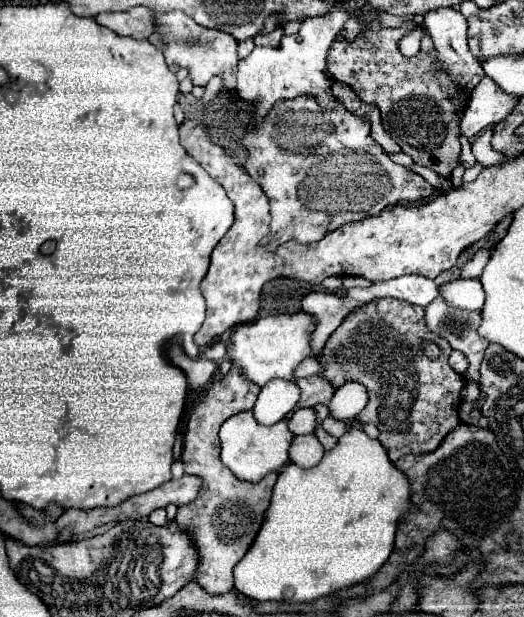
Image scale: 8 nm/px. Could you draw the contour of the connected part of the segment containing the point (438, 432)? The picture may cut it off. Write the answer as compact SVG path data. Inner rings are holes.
M378 298L370 300L364 306L354 308L344 322L330 334L324 350L316 356L316 360L322 364L322 370L318 376L328 380L334 390L340 388L346 382L358 382L366 386L368 390L368 404L366 408L352 418L352 422L358 424L374 424L380 430L380 444L386 448L392 462L402 458L404 454L424 454L438 448L438 444L444 440L448 432L452 432L458 424L458 406L460 406L460 390L464 388L464 380L460 374L456 374L450 364L448 356L452 352L450 344L442 340L440 336L434 336L428 328L424 328L424 308L410 304L406 300L396 298ZM432 342L440 348L440 358L430 358L422 352L422 344Z

